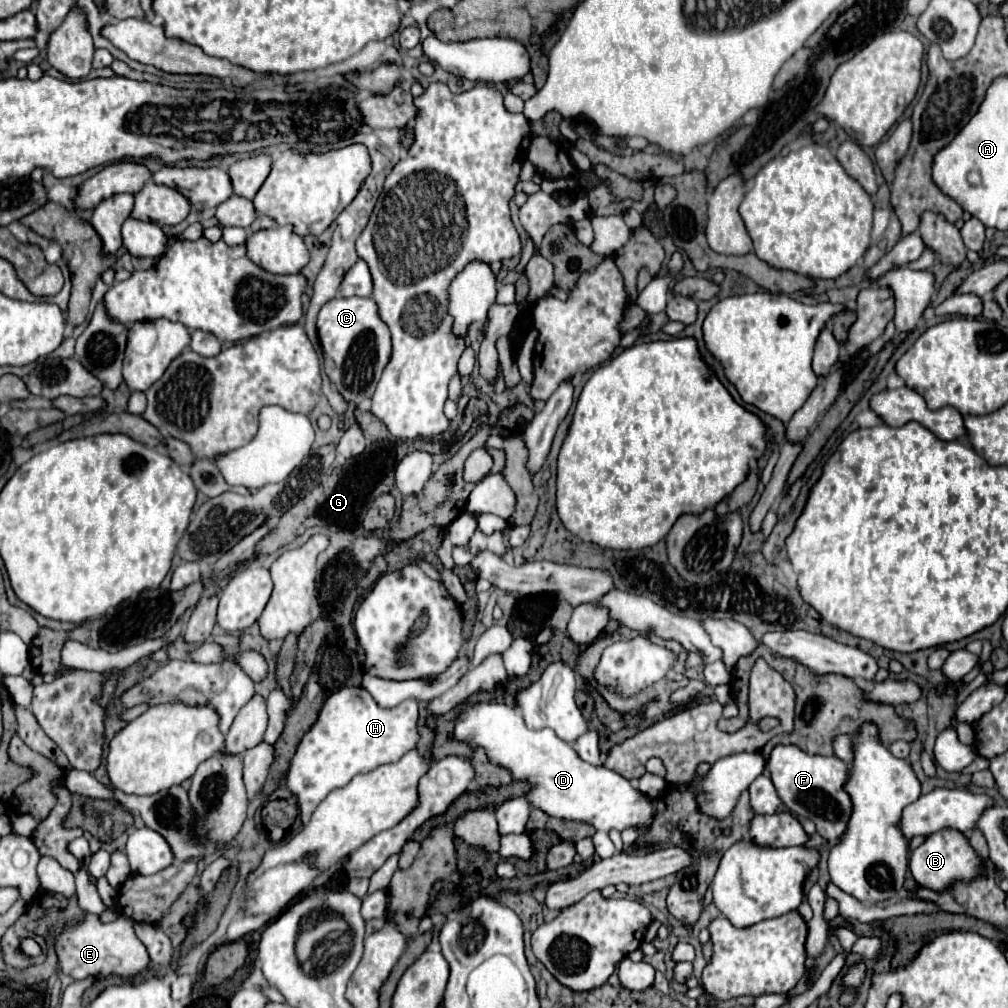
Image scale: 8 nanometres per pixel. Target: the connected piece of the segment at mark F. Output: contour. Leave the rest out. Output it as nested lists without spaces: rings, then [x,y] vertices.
[[[777,744],[771,750],[765,768],[771,774],[771,782],[785,810],[797,818],[809,818],[817,826],[817,834],[825,840],[837,840],[845,832],[851,814],[849,794],[843,790],[845,762],[833,756],[811,756],[795,744]]]

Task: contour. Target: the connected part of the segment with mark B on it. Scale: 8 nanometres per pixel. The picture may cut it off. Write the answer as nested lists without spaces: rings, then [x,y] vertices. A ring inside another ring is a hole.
[[[941,830],[941,832],[927,836],[927,840],[919,848],[913,850],[911,860],[909,860],[909,868],[911,868],[917,884],[933,888],[937,892],[947,890],[957,880],[967,882],[969,878],[983,874],[981,858],[977,858],[975,850],[969,846],[969,840],[963,834],[957,834],[957,830]]]

